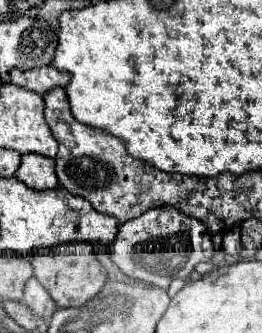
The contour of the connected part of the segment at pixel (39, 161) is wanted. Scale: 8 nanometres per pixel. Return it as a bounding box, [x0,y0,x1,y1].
[17,154,57,190]

